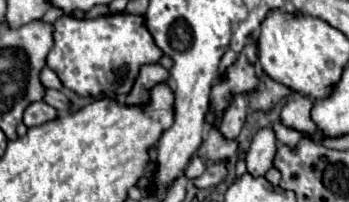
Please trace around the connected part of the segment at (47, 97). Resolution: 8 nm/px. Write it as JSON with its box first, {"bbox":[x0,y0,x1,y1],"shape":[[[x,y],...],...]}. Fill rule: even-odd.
{"bbox":[44,89,70,113],"shape":[[[46,89],[46,93],[44,93],[44,103],[52,105],[54,109],[58,109],[58,111],[62,111],[62,113],[66,113],[66,111],[70,109],[68,97],[66,97],[62,91],[54,91],[54,89]]]}

